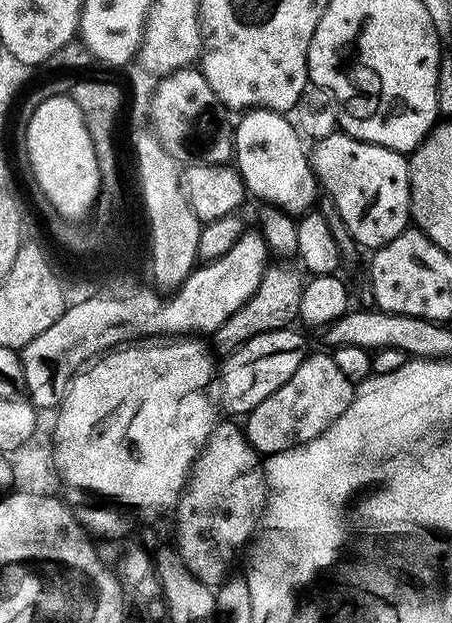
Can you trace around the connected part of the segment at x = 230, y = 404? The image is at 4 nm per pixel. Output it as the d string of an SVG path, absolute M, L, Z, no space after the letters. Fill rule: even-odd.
M286 326L279 329L269 330L265 333L251 335L249 339L237 348L226 353L223 365L217 368L217 388L219 384L219 400L223 408L233 415L242 417L253 411L257 406L269 398L301 366L301 362L307 359L309 347L307 340L295 329L295 326Z

